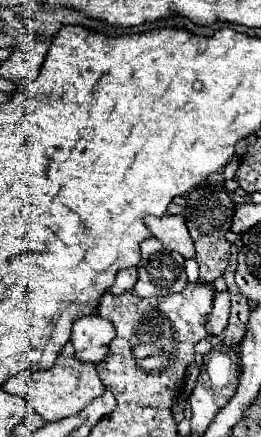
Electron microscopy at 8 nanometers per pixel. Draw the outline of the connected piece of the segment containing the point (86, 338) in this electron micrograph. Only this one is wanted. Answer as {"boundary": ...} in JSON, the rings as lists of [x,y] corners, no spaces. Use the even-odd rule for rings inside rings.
{"boundary":[[[92,311],[88,315],[80,315],[80,319],[74,321],[70,341],[76,349],[76,357],[80,357],[82,361],[98,363],[108,355],[108,345],[114,337],[114,325],[104,321],[96,311]]]}

